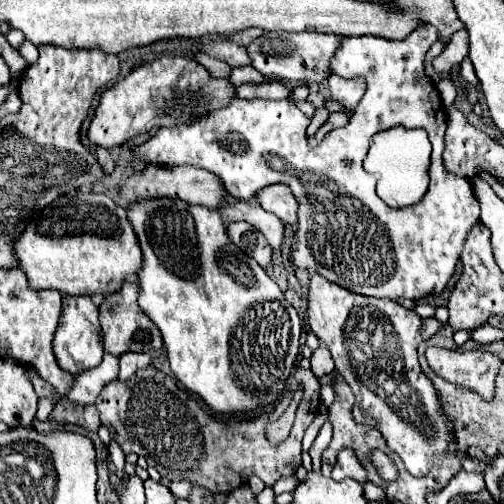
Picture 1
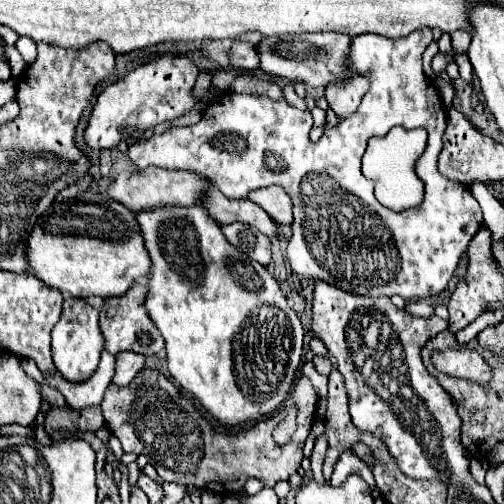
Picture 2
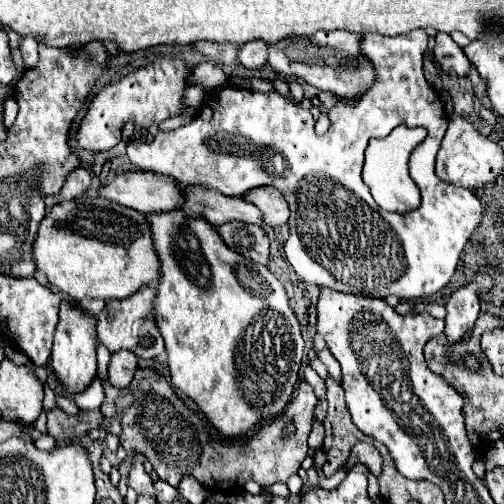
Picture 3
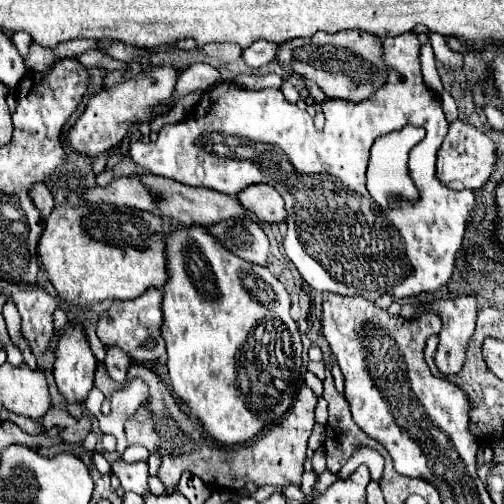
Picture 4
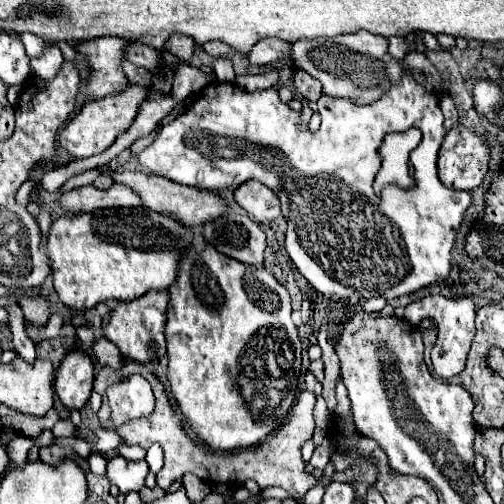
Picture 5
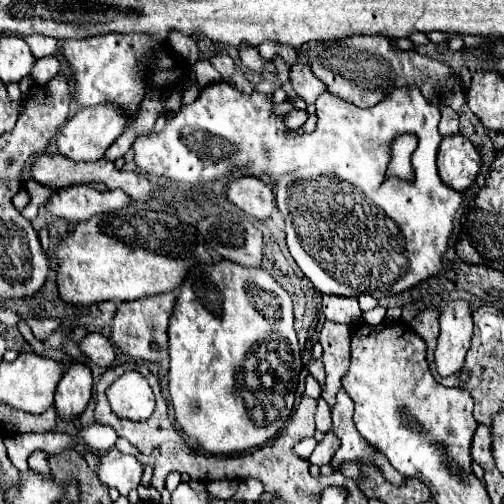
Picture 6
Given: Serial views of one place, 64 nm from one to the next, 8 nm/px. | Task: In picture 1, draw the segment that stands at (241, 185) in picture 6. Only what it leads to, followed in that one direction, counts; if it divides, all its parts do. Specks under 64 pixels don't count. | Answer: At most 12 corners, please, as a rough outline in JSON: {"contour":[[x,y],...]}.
{"contour":[[284,184],[256,194],[264,210],[282,224],[296,224],[296,198]]}

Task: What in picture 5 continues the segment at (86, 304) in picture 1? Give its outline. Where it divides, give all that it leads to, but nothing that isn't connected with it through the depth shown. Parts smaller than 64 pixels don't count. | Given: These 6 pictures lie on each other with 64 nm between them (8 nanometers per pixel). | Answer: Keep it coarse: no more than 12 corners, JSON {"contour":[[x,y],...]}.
{"contour":[[72,350],[56,370],[54,390],[68,410],[92,392],[90,356]]}

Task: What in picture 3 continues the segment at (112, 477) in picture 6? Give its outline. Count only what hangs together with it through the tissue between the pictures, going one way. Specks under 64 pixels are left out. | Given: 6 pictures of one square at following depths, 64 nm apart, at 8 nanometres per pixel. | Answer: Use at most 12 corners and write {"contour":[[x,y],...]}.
{"contour":[[132,462],[128,486],[138,494],[156,494],[142,462]]}

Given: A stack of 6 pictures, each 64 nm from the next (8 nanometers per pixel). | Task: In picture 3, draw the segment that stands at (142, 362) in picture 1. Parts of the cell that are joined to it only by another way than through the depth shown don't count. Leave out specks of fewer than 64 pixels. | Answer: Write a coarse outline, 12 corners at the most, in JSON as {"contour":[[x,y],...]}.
{"contour":[[126,350],[114,352],[108,364],[110,384],[126,388],[138,358]]}

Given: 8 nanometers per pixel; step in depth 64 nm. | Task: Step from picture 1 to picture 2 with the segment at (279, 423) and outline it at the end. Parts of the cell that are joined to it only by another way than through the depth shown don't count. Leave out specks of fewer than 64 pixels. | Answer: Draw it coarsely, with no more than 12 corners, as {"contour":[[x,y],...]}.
{"contour":[[296,408],[274,430],[274,440],[286,444],[296,430]]}

